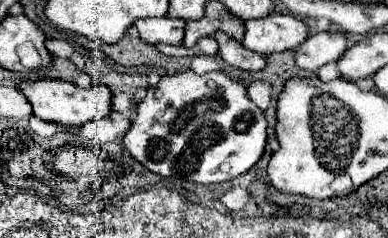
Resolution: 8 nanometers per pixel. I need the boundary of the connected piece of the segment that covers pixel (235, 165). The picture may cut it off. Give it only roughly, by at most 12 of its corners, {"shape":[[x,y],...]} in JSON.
{"shape":[[222,71],[166,75],[124,147],[204,185],[258,163],[264,111]]}

